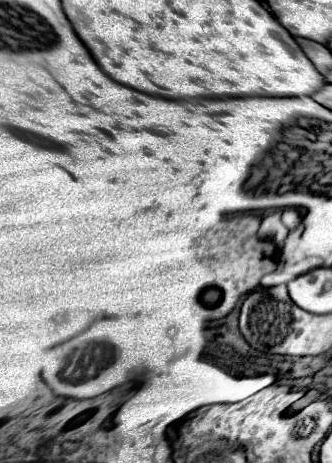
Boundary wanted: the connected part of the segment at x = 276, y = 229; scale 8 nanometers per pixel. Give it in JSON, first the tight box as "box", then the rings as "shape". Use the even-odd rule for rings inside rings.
{"box":[260,213,288,245],"shape":[[[270,213],[268,217],[262,219],[262,225],[260,225],[260,237],[268,237],[268,239],[274,239],[276,245],[282,245],[282,241],[286,239],[288,235],[288,229],[284,227],[284,223],[280,221],[280,213]]]}

